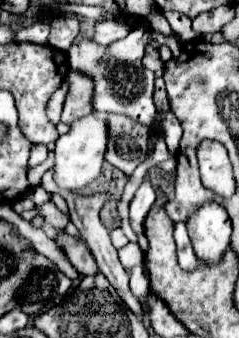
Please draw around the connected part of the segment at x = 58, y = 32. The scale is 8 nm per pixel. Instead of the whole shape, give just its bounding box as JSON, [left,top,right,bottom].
[48,16,80,50]

